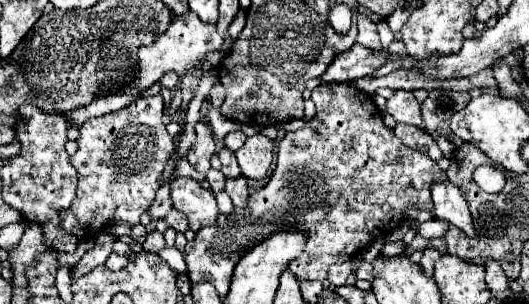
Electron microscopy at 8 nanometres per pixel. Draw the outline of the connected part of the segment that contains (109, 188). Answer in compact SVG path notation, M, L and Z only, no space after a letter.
M162 95L140 97L120 111L88 119L80 127L78 151L72 157L72 165L78 171L78 191L72 207L60 213L64 231L82 241L80 229L96 235L110 219L120 219L128 225L140 223L140 215L152 205L164 167L174 153L174 139L162 123L162 113Z

